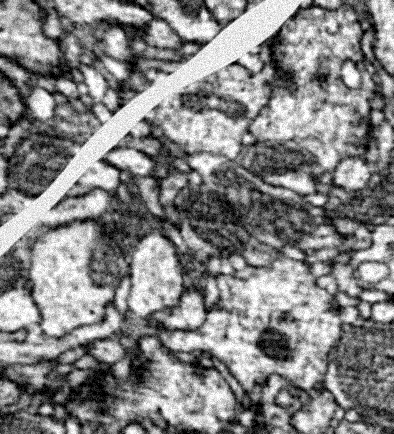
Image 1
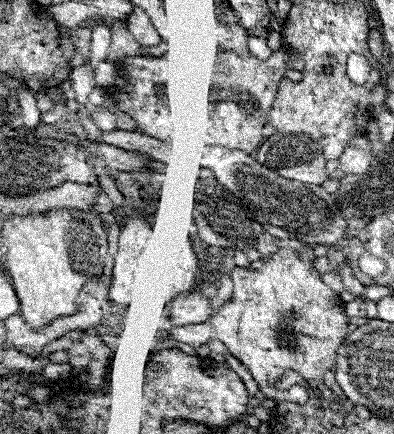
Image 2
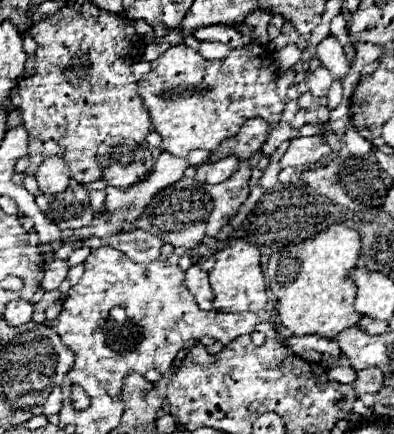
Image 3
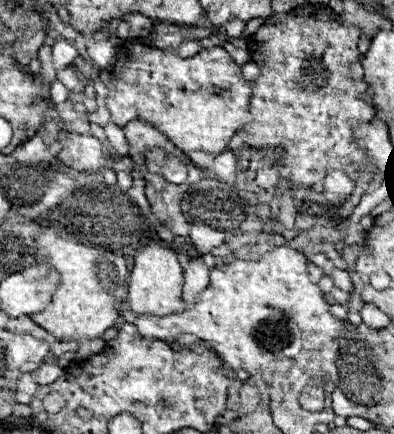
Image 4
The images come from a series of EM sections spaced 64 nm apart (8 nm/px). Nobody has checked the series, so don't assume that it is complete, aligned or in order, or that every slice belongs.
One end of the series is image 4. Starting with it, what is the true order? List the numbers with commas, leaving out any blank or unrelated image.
4, 3, 1, 2

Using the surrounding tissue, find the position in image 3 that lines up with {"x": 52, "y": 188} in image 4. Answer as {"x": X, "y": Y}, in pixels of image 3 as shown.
{"x": 341, "y": 188}

